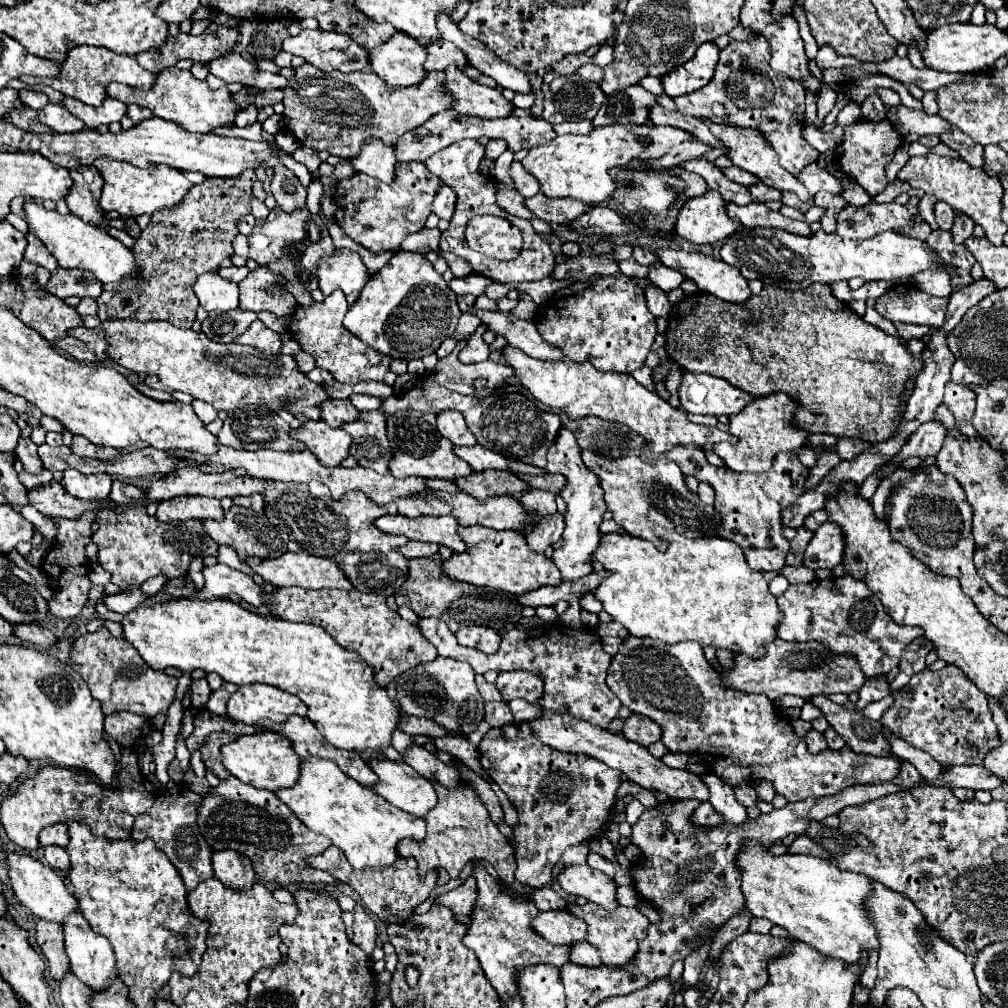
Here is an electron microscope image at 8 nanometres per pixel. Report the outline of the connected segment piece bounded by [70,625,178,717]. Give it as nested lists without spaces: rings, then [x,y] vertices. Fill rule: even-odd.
[[[104,625],[94,633],[80,635],[72,643],[70,665],[82,675],[92,691],[92,697],[100,701],[104,715],[132,711],[136,715],[154,717],[156,713],[166,713],[178,685],[176,677],[170,677],[164,671],[150,669],[134,647],[130,647],[124,639],[112,637]]]

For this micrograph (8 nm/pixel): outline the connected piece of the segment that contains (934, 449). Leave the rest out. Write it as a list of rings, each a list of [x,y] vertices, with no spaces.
[[[932,419],[932,421],[918,427],[918,431],[908,439],[908,443],[896,455],[896,459],[908,459],[914,455],[920,455],[920,457],[932,455],[934,457],[940,451],[944,437],[946,437],[944,423],[938,419]]]

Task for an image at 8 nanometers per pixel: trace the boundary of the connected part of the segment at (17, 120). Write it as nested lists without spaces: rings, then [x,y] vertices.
[[[30,107],[12,109],[8,113],[8,121],[12,121],[18,129],[24,129],[24,131],[30,131],[30,133],[52,133],[48,127],[44,127],[38,121],[38,111],[34,111]]]

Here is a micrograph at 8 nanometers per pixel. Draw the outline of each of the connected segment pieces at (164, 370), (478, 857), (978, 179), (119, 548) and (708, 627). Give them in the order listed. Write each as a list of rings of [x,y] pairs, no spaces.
[[[116,319],[102,321],[96,331],[108,343],[108,359],[134,373],[160,377],[170,391],[190,393],[214,405],[218,411],[232,411],[244,405],[264,405],[270,411],[288,409],[300,423],[320,419],[318,405],[328,399],[324,389],[296,369],[290,355],[266,355],[248,345],[216,345],[204,333],[178,329],[168,321],[136,321]]]
[[[438,781],[432,783],[438,795],[438,803],[432,811],[428,811],[428,817],[424,817],[426,837],[420,843],[416,843],[414,839],[404,839],[404,843],[400,843],[400,857],[414,857],[418,861],[420,875],[424,875],[424,871],[442,867],[448,871],[452,879],[458,879],[458,873],[466,863],[486,861],[496,869],[498,879],[514,879],[516,871],[514,849],[508,843],[508,839],[496,829],[478,795],[464,785],[448,789]]]
[[[928,153],[928,155],[920,155],[920,157],[910,157],[908,163],[898,171],[898,179],[910,183],[910,187],[914,187],[914,189],[922,189],[924,193],[932,193],[940,201],[946,201],[950,207],[966,213],[978,225],[984,227],[990,243],[1002,245],[1006,225],[1000,219],[1002,185],[1000,185],[998,177],[984,173],[984,169],[968,167],[968,163],[964,163],[964,159],[940,157],[940,155]]]
[[[144,503],[130,511],[120,511],[120,515],[102,511],[96,521],[100,523],[100,529],[92,535],[92,543],[98,545],[98,563],[112,573],[112,583],[118,585],[120,591],[140,587],[146,579],[156,575],[166,575],[168,579],[182,577],[188,573],[188,565],[194,557],[218,555],[218,545],[206,535],[200,521],[160,523],[146,513]]]
[[[654,527],[658,539],[668,543],[666,551],[660,551],[654,543],[624,533],[606,533],[598,549],[592,553],[592,563],[598,561],[610,573],[594,591],[594,597],[602,601],[602,609],[618,623],[622,623],[630,635],[652,637],[664,643],[698,641],[702,647],[714,645],[730,649],[732,653],[744,653],[748,657],[762,657],[766,653],[764,643],[776,639],[776,625],[782,611],[776,605],[776,597],[768,591],[768,583],[760,571],[752,571],[746,565],[742,549],[720,537],[688,539],[676,531],[664,531]]]

